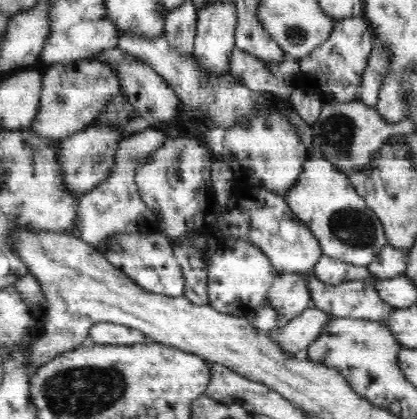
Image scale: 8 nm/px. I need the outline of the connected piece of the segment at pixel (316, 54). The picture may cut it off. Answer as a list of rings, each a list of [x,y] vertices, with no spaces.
[[[364,16],[346,18],[336,22],[329,40],[320,44],[310,56],[299,60],[301,72],[314,80],[311,92],[318,96],[323,105],[357,100],[374,44],[374,34],[370,32]]]

